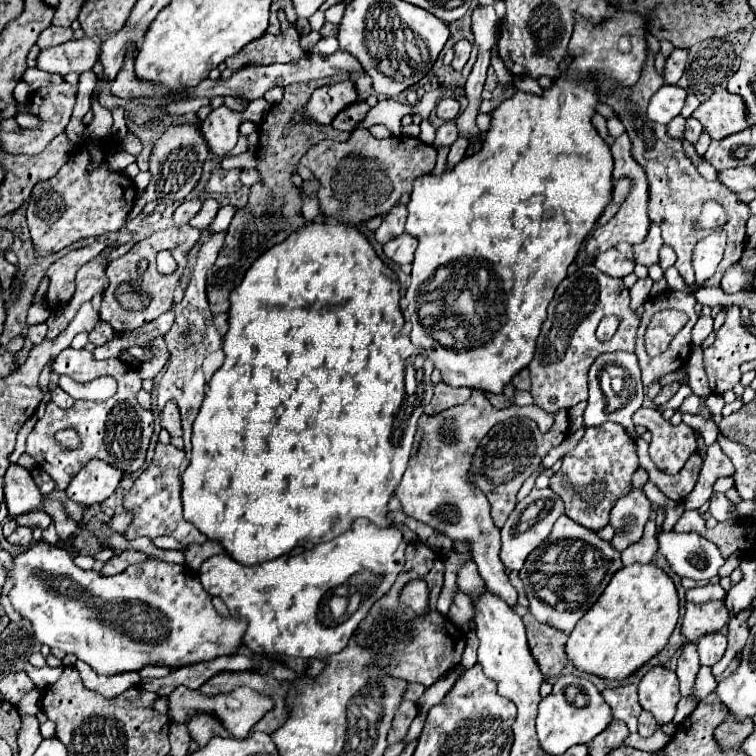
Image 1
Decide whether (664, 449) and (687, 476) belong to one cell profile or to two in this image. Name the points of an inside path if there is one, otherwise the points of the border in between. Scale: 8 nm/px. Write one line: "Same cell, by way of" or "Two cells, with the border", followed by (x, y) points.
Two cells, with the border (648, 444), (649, 456), (657, 465), (657, 468), (672, 475), (679, 472), (687, 463), (687, 460), (697, 453)

